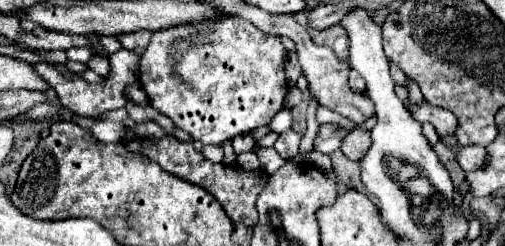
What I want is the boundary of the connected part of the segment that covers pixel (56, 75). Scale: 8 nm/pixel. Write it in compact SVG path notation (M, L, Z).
M120 50L116 54L110 56L110 74L98 82L98 84L90 84L86 82L84 78L64 78L56 66L48 64L48 62L40 62L40 64L34 64L34 68L38 70L38 74L56 90L60 102L64 108L68 108L70 112L78 114L78 116L98 116L100 112L106 112L106 110L116 110L116 108L122 108L126 106L128 102L128 96L124 94L124 90L138 82L138 64L140 64L140 56L136 52L130 52L130 50Z

